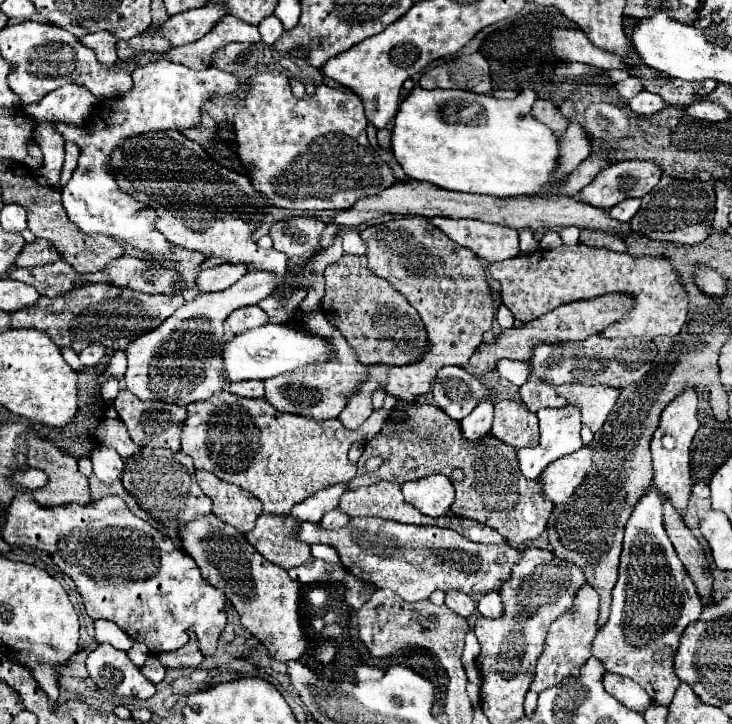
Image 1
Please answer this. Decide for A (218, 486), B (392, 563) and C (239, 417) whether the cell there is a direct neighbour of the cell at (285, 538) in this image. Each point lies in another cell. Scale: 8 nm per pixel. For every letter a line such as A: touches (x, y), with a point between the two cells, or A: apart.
A: touches (255, 523)
B: touches (299, 537)
C: touches (275, 513)

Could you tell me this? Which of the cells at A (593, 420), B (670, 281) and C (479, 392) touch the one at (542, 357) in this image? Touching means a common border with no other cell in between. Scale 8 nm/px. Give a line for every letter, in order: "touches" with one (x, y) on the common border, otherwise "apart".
A: touches (591, 384)
B: touches (645, 336)
C: apart

